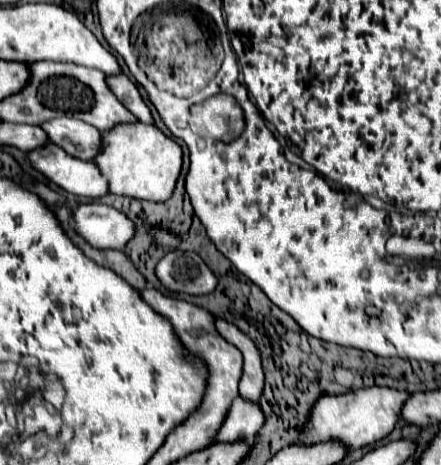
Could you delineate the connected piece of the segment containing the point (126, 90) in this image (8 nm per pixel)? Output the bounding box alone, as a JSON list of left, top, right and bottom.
[107,74,155,122]

